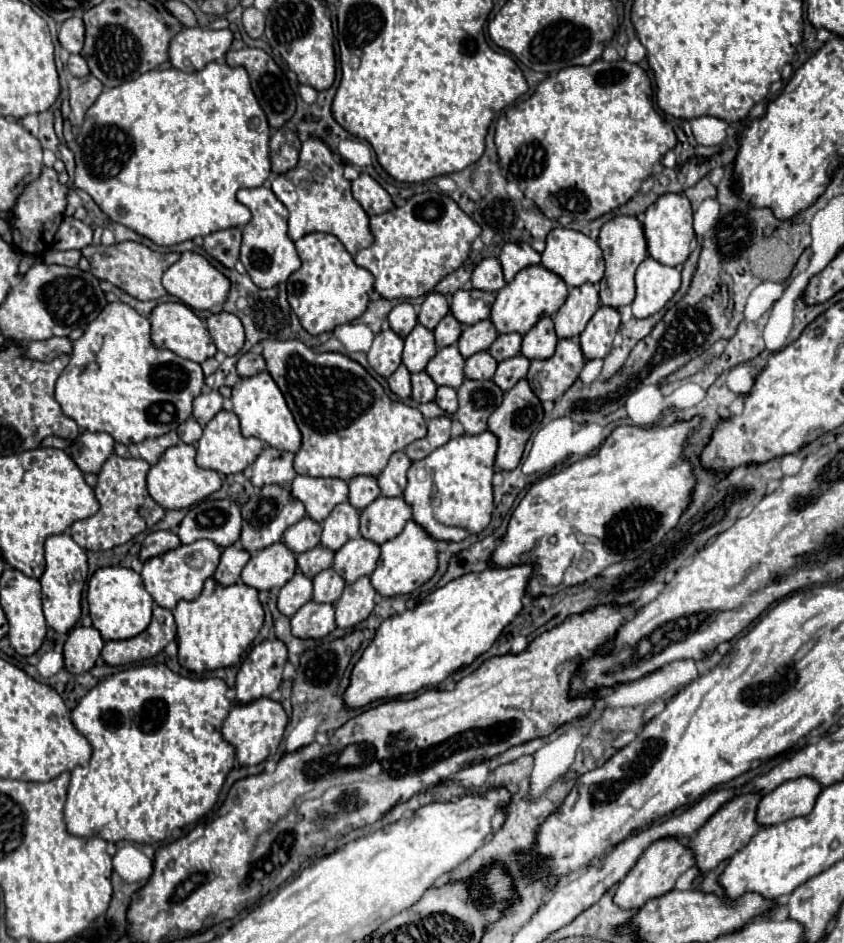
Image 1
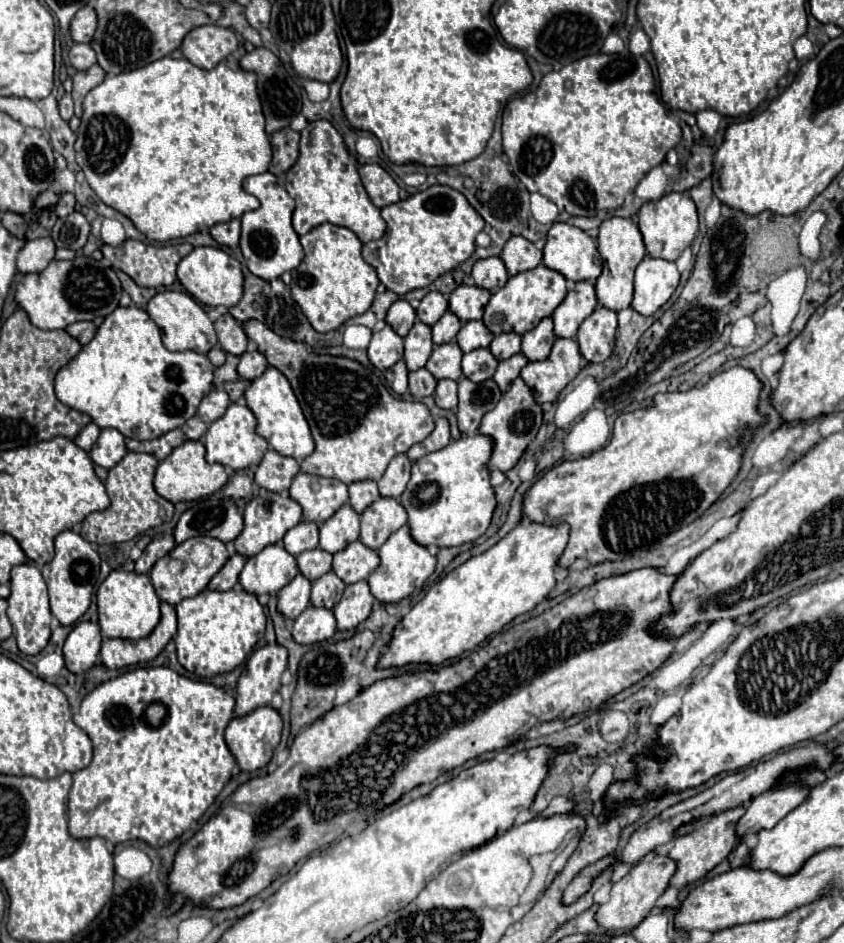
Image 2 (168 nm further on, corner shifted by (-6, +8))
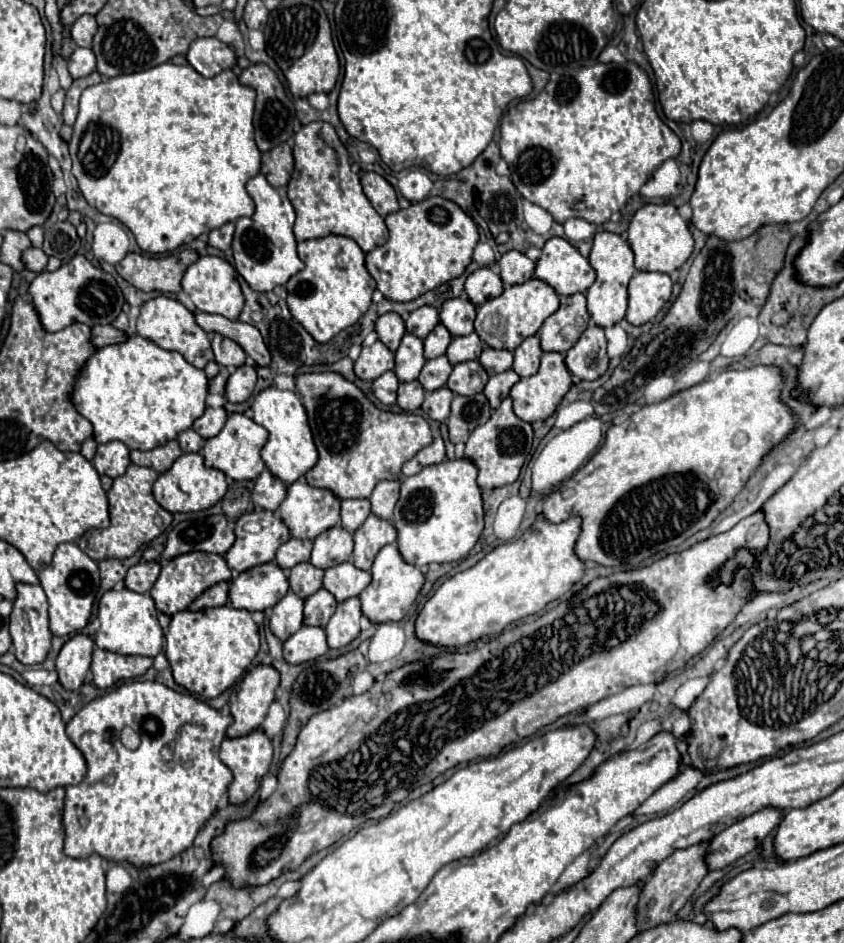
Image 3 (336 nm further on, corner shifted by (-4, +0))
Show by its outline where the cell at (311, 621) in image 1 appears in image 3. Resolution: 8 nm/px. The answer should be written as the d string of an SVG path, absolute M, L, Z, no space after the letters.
M303 626L283 644L283 658L289 664L303 664L323 656L329 650L323 628Z

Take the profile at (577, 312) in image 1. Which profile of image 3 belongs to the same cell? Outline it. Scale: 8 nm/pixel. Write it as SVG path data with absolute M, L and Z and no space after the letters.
M583 294L561 296L561 306L539 328L539 340L543 352L565 354L583 334L589 324L589 314Z

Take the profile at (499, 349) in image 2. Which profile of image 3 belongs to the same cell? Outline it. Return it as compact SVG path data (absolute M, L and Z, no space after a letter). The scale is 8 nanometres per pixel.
M485 348L481 358L479 358L479 362L487 370L489 376L495 376L495 374L501 374L501 372L511 368L511 364L513 364L513 352Z

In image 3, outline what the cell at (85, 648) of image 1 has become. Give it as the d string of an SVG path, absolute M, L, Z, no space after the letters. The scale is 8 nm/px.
M75 634L61 648L55 660L55 670L65 690L77 690L85 682L91 664L91 654L93 654L93 642L85 634Z

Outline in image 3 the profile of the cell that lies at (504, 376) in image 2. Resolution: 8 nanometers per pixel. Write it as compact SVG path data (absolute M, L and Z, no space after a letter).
M513 370L495 374L495 376L489 378L489 382L487 382L483 394L487 396L491 408L497 408L497 406L503 402L503 398L509 396L509 390L511 390L511 386L513 386L515 382L519 382L519 376L517 376Z

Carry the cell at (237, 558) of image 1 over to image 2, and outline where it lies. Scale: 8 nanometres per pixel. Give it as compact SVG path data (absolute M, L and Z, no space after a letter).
M233 554L233 556L225 562L225 566L211 578L209 588L211 588L211 590L231 590L231 588L239 582L239 574L241 574L245 562L247 562L245 556Z

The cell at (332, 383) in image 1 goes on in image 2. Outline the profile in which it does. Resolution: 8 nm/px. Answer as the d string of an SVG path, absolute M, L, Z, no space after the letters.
M257 320L245 322L243 328L267 356L267 362L285 374L311 426L315 450L301 460L303 472L337 478L345 484L379 480L395 454L407 452L433 432L433 418L423 402L391 396L379 376L357 360L315 354L305 342L283 338Z

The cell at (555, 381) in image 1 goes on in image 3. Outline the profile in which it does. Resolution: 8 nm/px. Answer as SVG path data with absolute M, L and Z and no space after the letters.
M545 352L541 356L541 366L537 374L529 378L521 378L513 388L511 388L511 400L513 400L513 412L517 418L525 422L535 422L535 420L547 420L555 408L559 406L561 398L567 394L571 388L571 374L563 362L563 354L557 352Z

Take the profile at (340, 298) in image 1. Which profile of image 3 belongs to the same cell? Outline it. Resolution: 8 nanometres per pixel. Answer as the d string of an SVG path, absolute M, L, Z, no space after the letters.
M325 236L325 238L315 238L315 240L305 240L299 242L297 246L299 258L305 262L305 268L297 272L295 276L289 278L287 282L287 306L293 314L293 318L317 340L317 342L329 342L335 334L345 330L347 326L355 324L371 306L371 296L375 292L375 280L365 268L365 252L357 246L355 240L345 238L345 236Z

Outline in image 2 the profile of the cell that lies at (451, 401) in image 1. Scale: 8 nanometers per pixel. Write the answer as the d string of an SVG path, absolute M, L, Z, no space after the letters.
M439 380L435 394L433 394L435 402L439 408L445 410L455 410L457 408L457 382L455 380Z

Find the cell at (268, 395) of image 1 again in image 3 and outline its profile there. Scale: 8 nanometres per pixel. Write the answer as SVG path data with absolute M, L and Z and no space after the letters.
M271 386L255 396L251 410L253 410L253 420L269 430L269 440L263 446L261 456L265 466L271 470L271 474L275 474L275 478L279 478L283 484L293 484L295 480L305 476L317 464L317 448L299 394Z

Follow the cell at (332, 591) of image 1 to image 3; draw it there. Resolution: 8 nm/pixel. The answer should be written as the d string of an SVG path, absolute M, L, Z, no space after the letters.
M325 588L317 590L313 596L305 600L305 610L303 610L303 624L305 626L321 626L325 628L329 618L333 616L337 608L337 600L333 598L331 592Z

